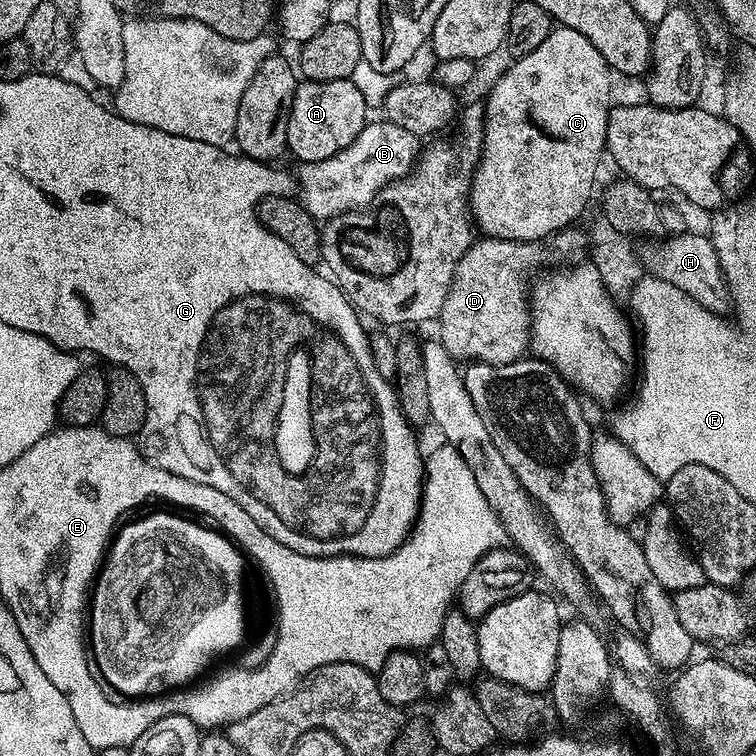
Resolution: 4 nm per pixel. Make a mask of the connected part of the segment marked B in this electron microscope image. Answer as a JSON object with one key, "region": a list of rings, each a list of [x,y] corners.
{"region":[[[383,118],[375,120],[365,124],[358,138],[354,138],[350,146],[338,150],[338,154],[322,158],[318,162],[299,165],[298,196],[305,210],[317,222],[327,222],[344,212],[368,207],[387,184],[395,184],[396,181],[405,179],[417,163],[418,153],[422,148],[417,136]]]}

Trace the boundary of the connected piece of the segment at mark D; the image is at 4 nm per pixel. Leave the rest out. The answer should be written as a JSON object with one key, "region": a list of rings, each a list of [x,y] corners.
{"region":[[[489,236],[477,239],[468,247],[466,254],[462,254],[454,270],[450,290],[446,294],[446,302],[442,302],[442,310],[438,317],[438,339],[457,361],[509,364],[521,359],[529,351],[532,339],[530,281],[533,279],[532,271],[544,260],[544,247],[540,242],[499,240]]]}

